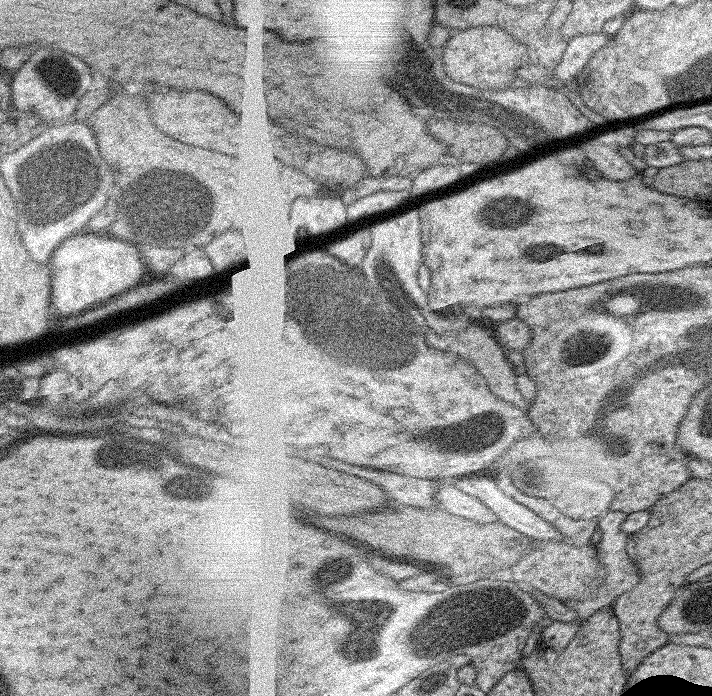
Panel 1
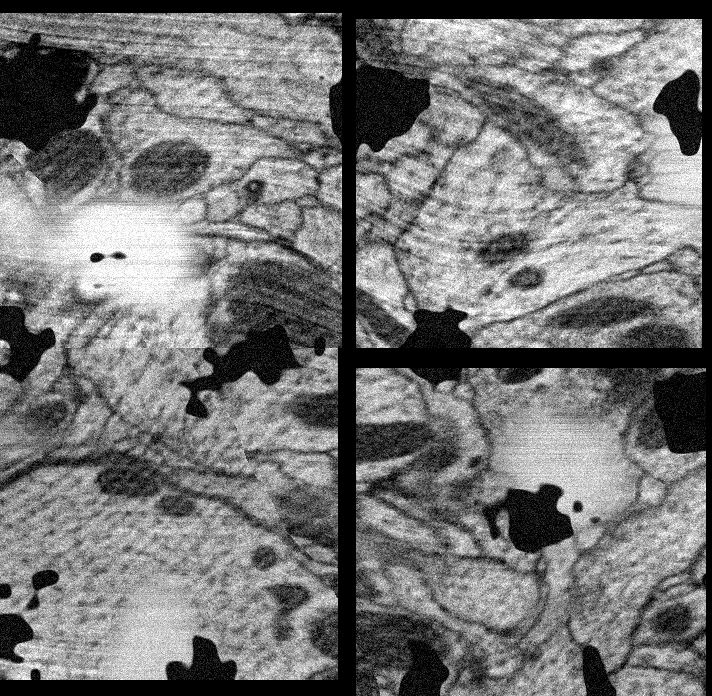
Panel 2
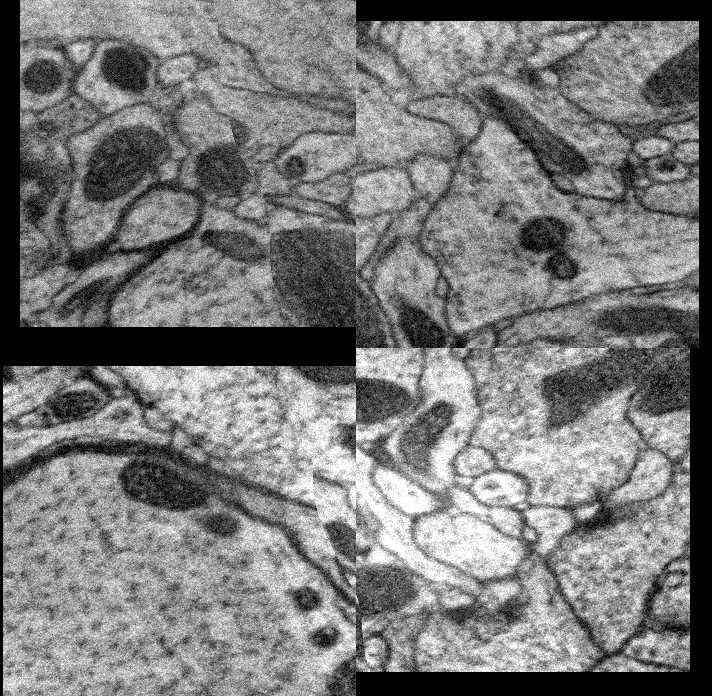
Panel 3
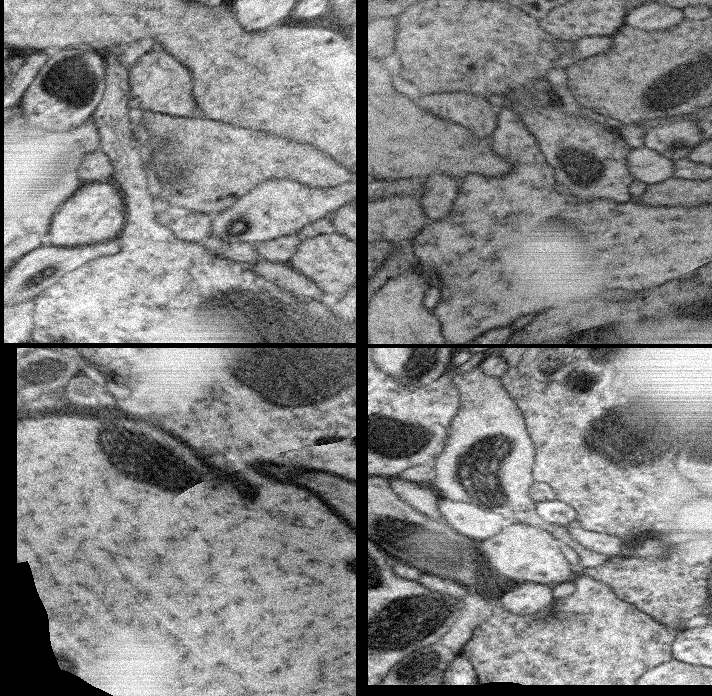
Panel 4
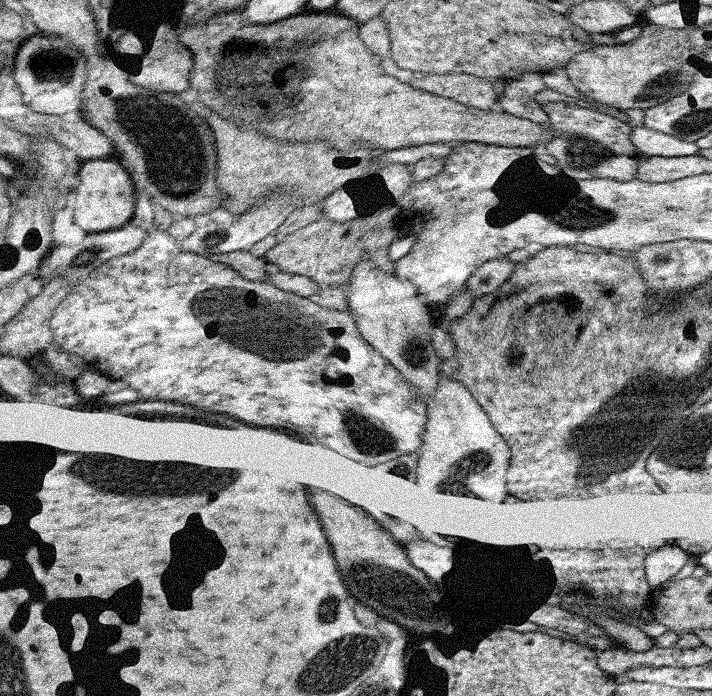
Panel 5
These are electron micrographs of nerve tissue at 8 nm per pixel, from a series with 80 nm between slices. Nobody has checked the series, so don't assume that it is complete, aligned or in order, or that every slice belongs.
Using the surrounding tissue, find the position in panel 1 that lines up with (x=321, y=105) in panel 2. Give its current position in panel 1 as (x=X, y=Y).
(x=346, y=135)

